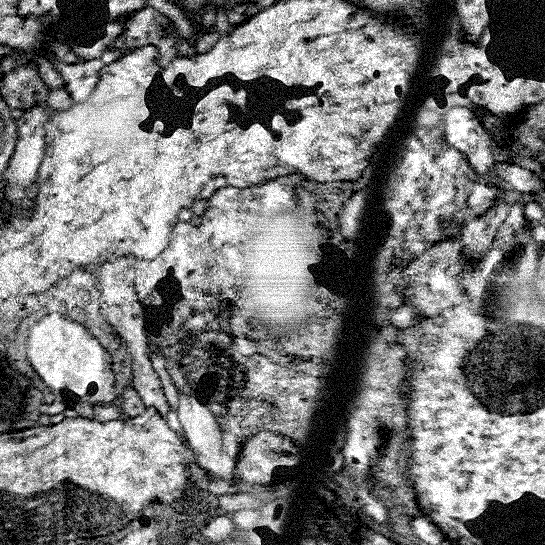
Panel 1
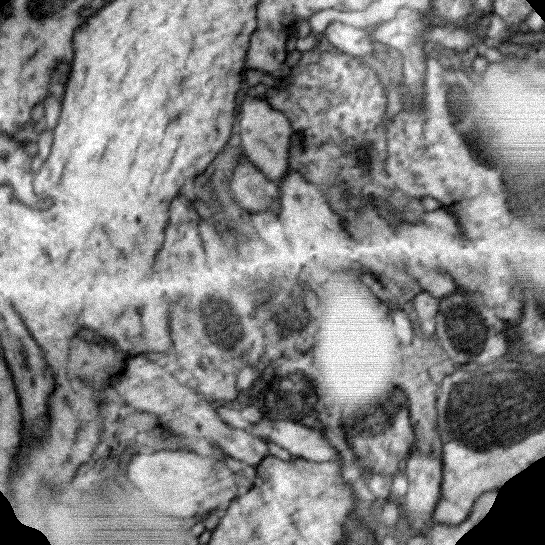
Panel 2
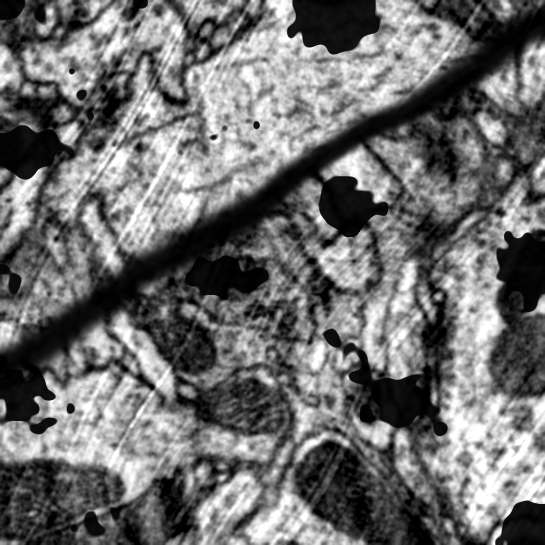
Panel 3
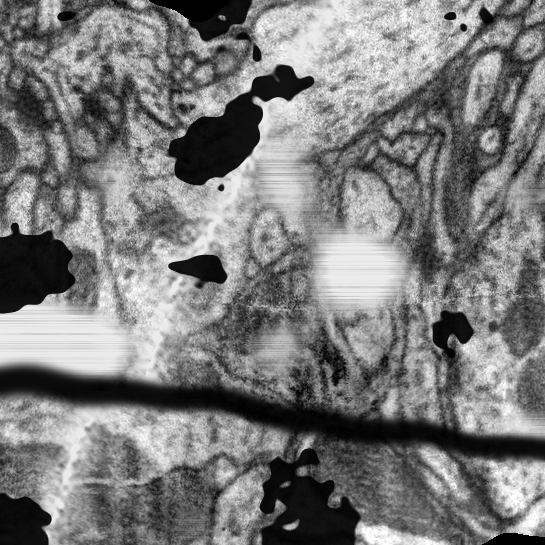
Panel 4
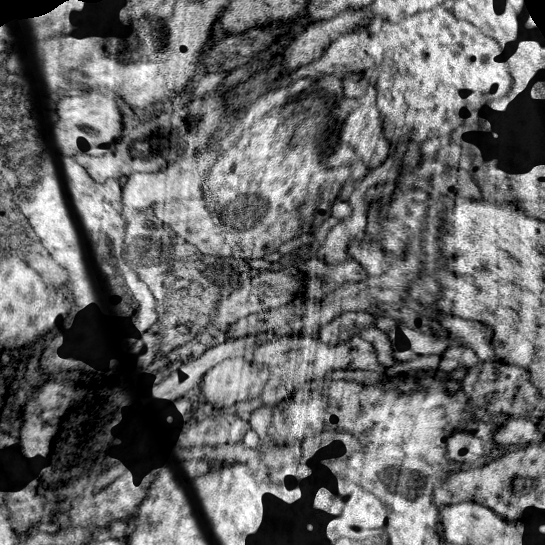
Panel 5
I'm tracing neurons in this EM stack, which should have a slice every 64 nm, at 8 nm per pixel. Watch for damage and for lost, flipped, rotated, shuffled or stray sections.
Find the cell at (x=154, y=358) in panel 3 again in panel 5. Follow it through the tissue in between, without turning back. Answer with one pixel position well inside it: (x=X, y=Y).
(x=181, y=182)

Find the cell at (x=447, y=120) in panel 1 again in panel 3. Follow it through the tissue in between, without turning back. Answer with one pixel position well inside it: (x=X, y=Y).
(x=494, y=129)

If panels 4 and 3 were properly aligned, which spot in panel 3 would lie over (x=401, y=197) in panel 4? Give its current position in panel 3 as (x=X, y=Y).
(x=400, y=173)

